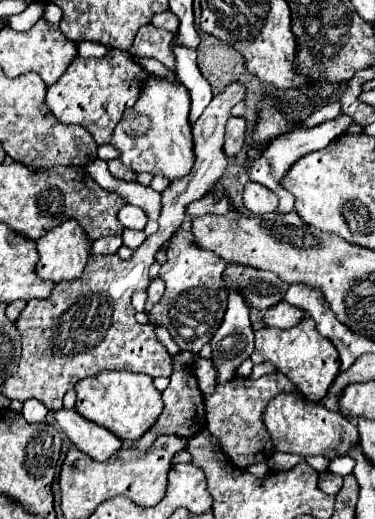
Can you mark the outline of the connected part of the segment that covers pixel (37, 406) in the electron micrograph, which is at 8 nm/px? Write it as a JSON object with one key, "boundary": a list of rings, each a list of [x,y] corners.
{"boundary":[[[26,400],[24,402],[24,410],[22,410],[22,416],[26,418],[26,422],[30,424],[38,424],[38,422],[44,422],[46,420],[46,406],[38,400]]]}

